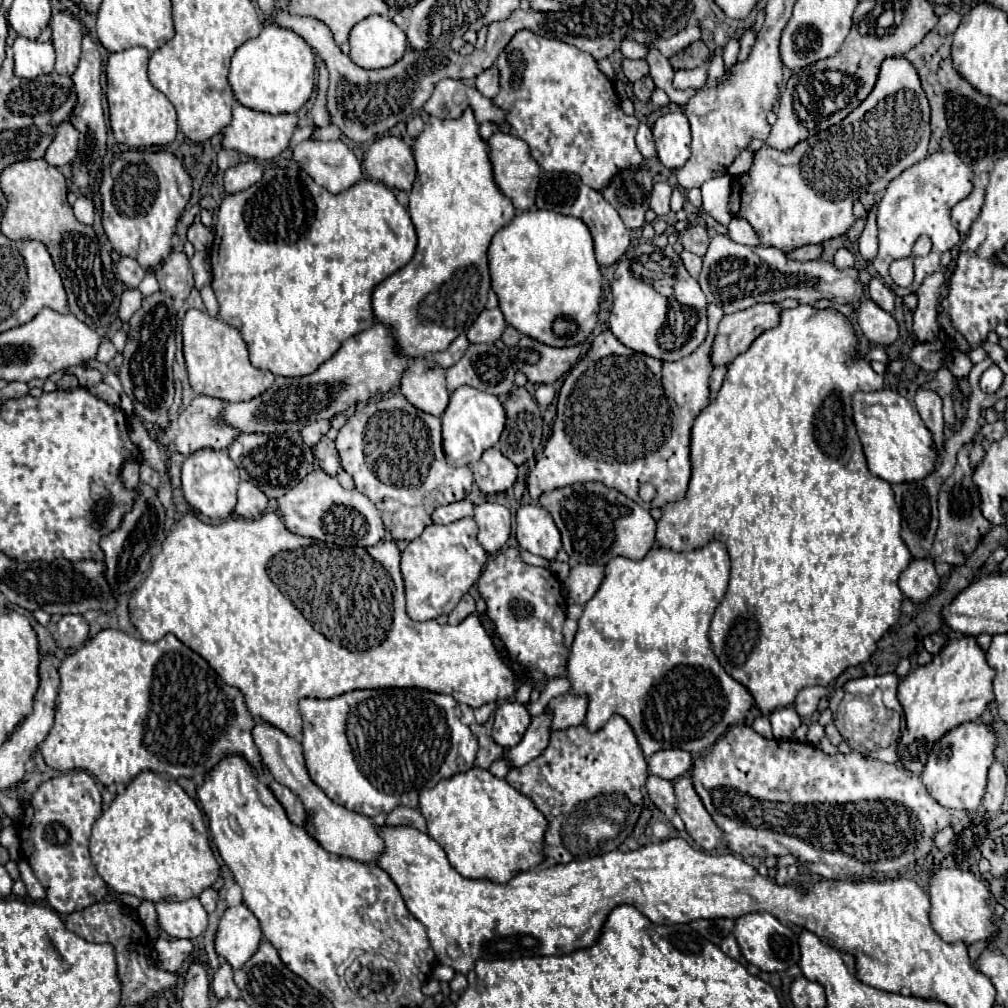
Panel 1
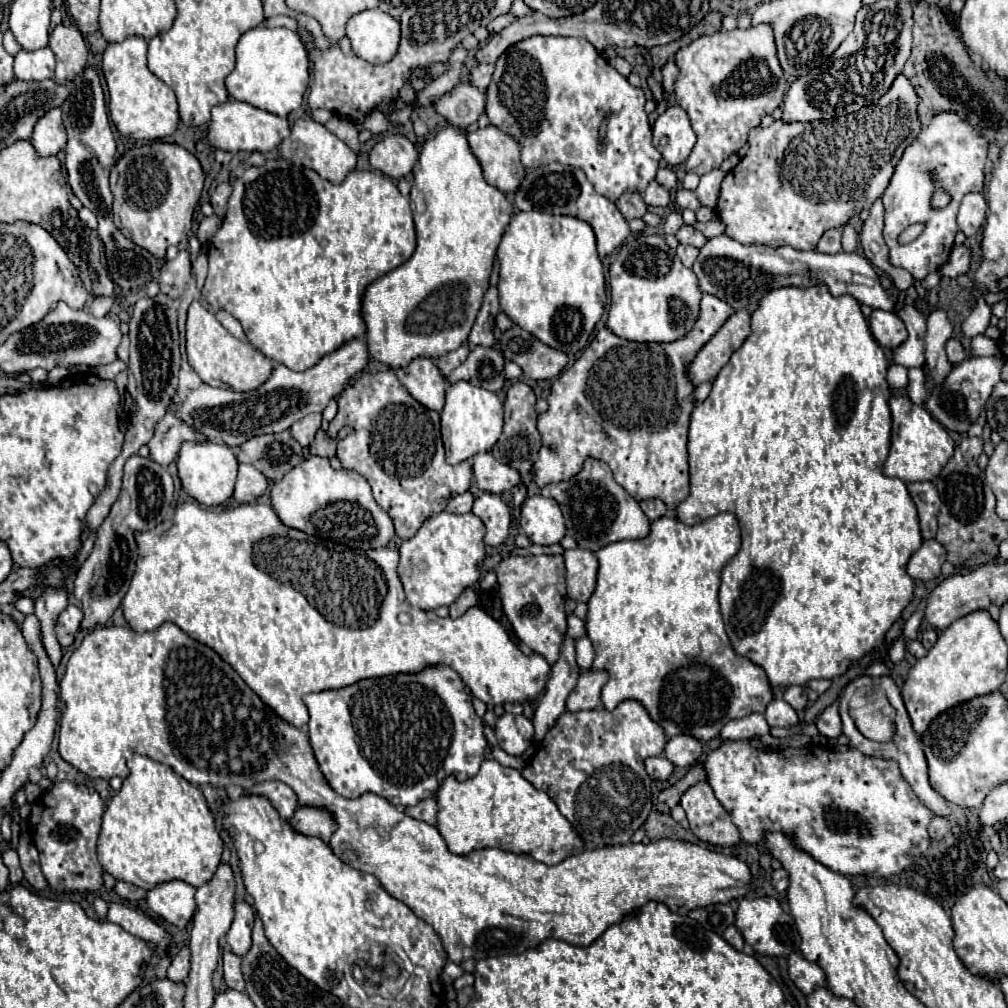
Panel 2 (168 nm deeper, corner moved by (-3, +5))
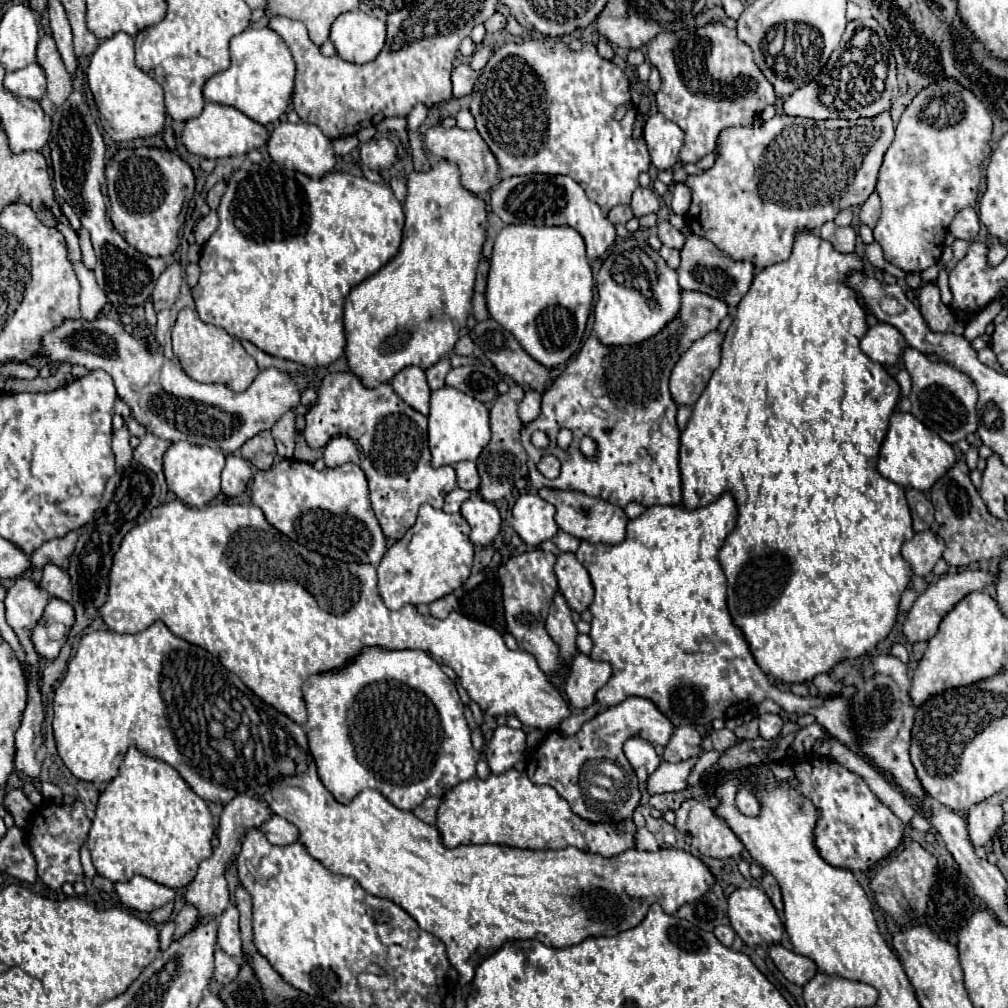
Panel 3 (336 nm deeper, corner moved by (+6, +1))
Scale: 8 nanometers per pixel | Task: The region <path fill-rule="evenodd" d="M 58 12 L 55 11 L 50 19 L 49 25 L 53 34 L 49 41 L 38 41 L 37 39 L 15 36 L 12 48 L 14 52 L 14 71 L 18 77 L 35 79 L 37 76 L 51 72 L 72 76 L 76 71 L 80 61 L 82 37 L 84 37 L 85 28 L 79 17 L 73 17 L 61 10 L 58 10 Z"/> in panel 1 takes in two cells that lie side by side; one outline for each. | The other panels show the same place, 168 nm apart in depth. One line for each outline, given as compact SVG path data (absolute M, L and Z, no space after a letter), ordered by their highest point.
M61 10L58 12L52 14L49 23L53 31L50 40L56 52L54 72L72 76L80 61L85 28L79 17L73 17Z
M15 36L12 45L14 52L15 75L23 79L35 79L37 76L54 72L56 52L51 40L38 41Z

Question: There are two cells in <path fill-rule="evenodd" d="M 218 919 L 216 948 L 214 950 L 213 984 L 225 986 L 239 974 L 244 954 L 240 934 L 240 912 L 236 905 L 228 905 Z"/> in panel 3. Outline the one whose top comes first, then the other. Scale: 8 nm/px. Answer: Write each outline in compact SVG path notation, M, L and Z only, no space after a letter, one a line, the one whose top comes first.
M228 905L218 919L218 931L216 945L225 953L237 959L243 960L242 939L240 934L240 912L236 905Z
M216 945L214 950L213 984L219 982L218 986L221 987L233 982L237 978L237 974L239 974L240 965L241 961L229 956L220 946Z

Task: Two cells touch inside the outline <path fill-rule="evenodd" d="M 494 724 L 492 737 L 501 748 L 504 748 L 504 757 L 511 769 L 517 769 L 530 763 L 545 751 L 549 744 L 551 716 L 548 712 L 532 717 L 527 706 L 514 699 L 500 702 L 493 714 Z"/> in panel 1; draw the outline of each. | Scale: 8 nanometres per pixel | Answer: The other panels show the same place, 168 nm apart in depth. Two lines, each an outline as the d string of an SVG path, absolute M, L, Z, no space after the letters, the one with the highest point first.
M514 699L500 702L493 716L492 737L504 750L519 743L532 718L527 706Z
M548 712L532 717L531 723L523 738L519 740L517 745L504 750L504 757L511 769L517 769L530 763L545 751L547 744L549 744L551 716Z

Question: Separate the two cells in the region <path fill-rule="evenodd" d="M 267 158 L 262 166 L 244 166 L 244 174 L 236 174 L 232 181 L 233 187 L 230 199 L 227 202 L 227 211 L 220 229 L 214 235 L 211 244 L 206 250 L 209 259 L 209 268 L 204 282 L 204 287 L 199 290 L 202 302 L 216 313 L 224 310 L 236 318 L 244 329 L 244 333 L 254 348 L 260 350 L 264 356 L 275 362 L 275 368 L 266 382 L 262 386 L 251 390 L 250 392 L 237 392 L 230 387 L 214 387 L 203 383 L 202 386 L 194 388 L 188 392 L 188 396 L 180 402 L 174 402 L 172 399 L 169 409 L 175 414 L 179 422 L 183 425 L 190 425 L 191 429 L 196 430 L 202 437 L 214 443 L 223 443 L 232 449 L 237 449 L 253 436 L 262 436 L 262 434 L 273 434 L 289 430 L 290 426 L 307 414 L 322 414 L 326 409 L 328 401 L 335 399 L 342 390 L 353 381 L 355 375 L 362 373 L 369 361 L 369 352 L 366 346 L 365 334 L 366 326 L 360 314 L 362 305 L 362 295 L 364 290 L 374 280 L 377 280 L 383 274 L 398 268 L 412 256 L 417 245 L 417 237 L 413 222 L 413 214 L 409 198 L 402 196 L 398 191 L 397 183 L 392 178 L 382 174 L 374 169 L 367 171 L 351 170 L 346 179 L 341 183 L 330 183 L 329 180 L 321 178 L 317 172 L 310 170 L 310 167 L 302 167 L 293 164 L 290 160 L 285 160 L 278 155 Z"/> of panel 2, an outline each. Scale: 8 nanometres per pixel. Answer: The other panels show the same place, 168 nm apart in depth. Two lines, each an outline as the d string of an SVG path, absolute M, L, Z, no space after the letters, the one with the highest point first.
M278 155L267 158L262 166L244 166L244 174L236 174L232 181L233 187L230 199L227 202L227 211L220 229L214 235L211 244L206 250L209 259L209 268L204 287L199 290L202 302L216 313L224 310L236 318L244 329L244 333L254 348L260 350L264 356L276 364L284 364L295 371L304 371L315 366L326 354L334 352L350 340L365 339L366 326L360 314L362 295L364 290L374 280L383 274L398 268L412 256L417 245L417 237L413 222L413 214L409 198L402 196L398 191L397 183L392 178L374 169L367 171L351 170L341 183L330 183L321 178L310 167L302 167L285 160Z
M363 339L350 340L340 348L330 354L323 356L315 366L304 371L295 371L284 364L277 363L270 376L262 386L251 390L250 392L237 392L230 387L214 387L203 383L202 386L194 388L188 392L188 396L180 402L174 402L172 399L169 409L175 414L179 422L183 425L190 425L191 429L196 430L202 437L214 443L223 443L232 449L237 449L253 436L262 436L262 434L273 434L289 430L290 426L307 414L322 414L326 409L328 401L335 399L342 390L353 381L355 375L362 373L369 361L369 352L366 341Z

